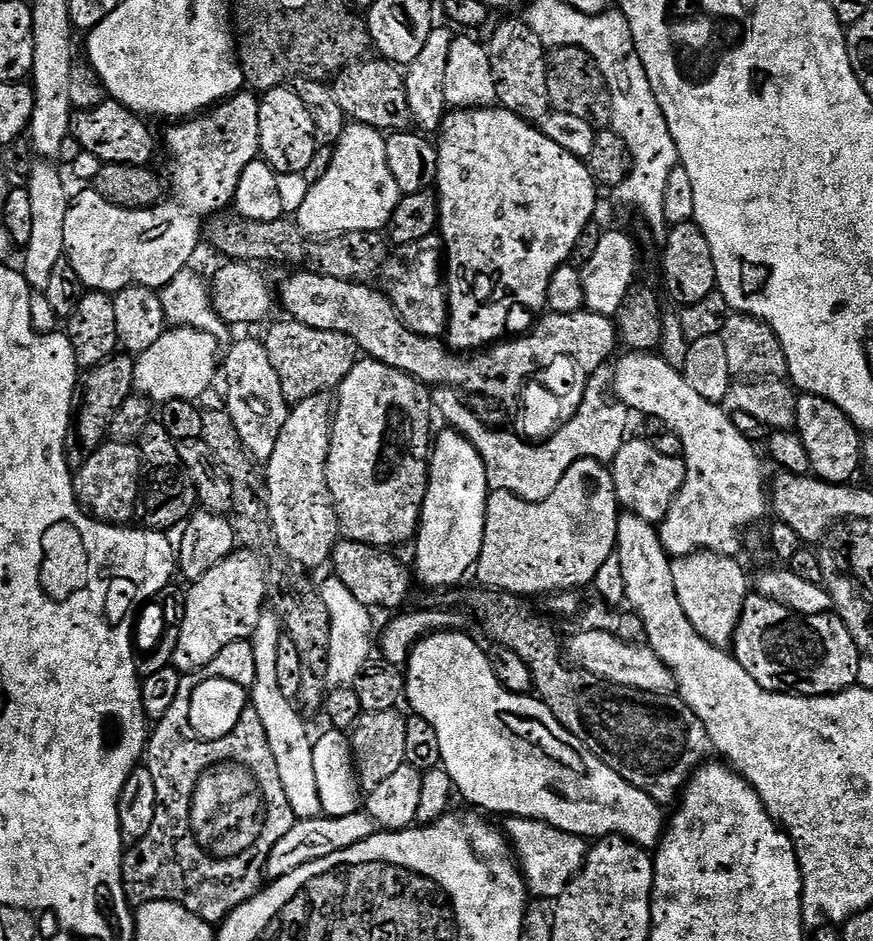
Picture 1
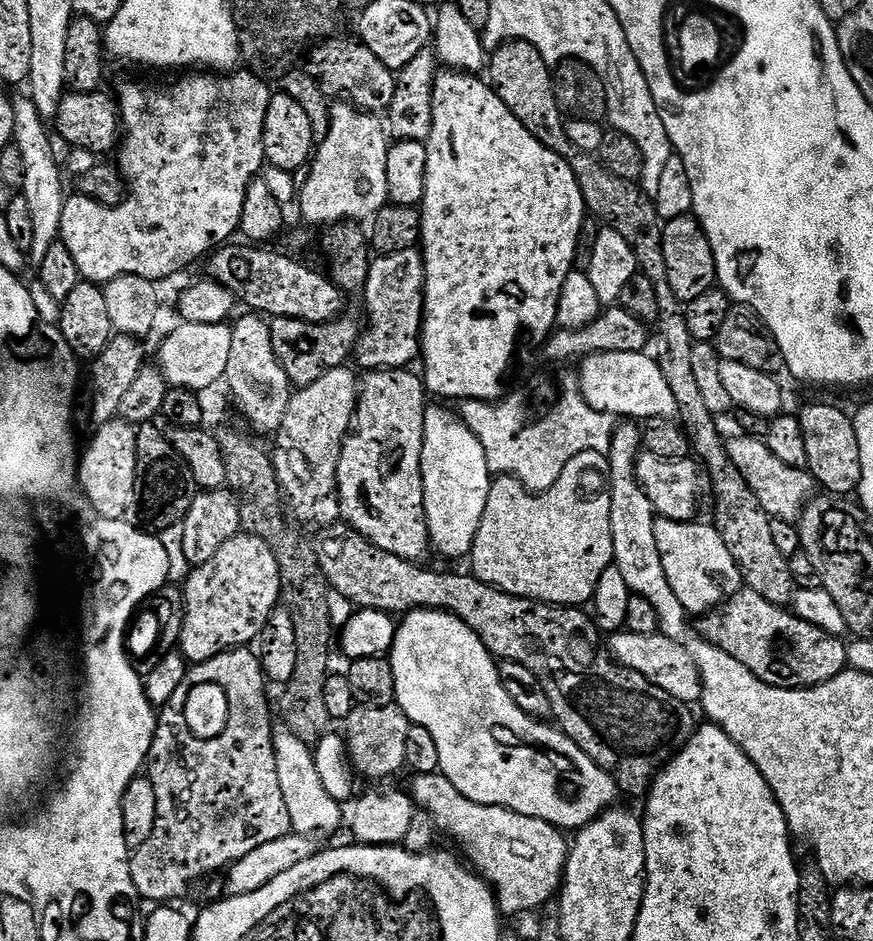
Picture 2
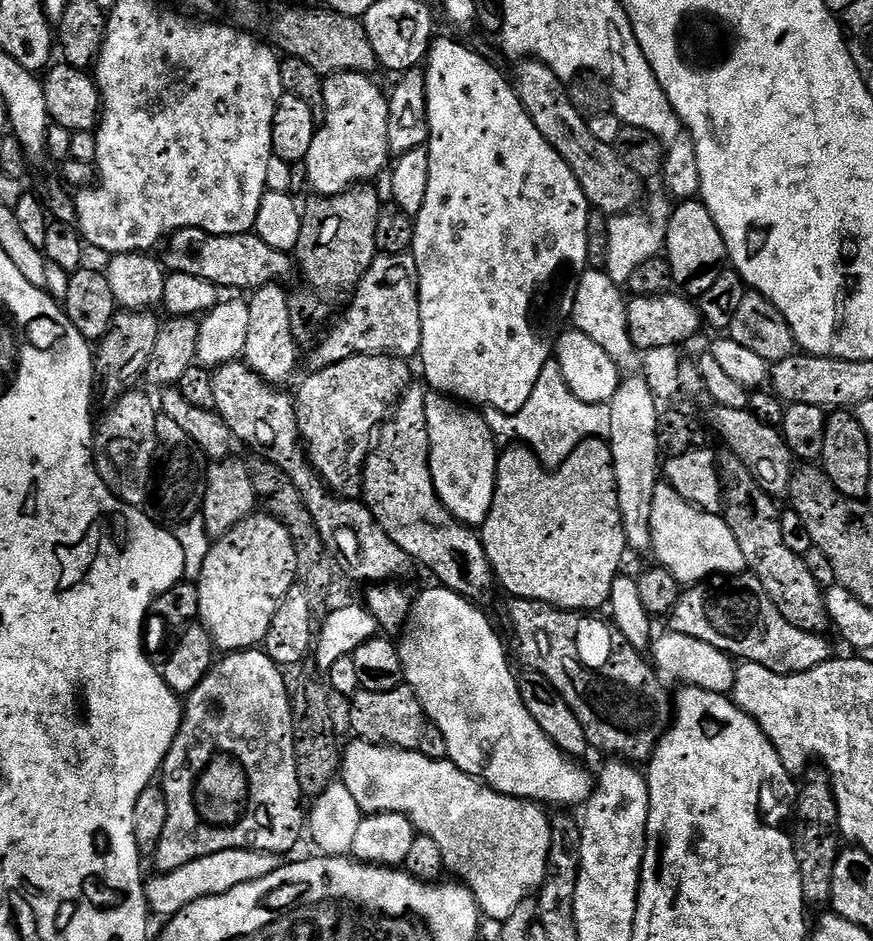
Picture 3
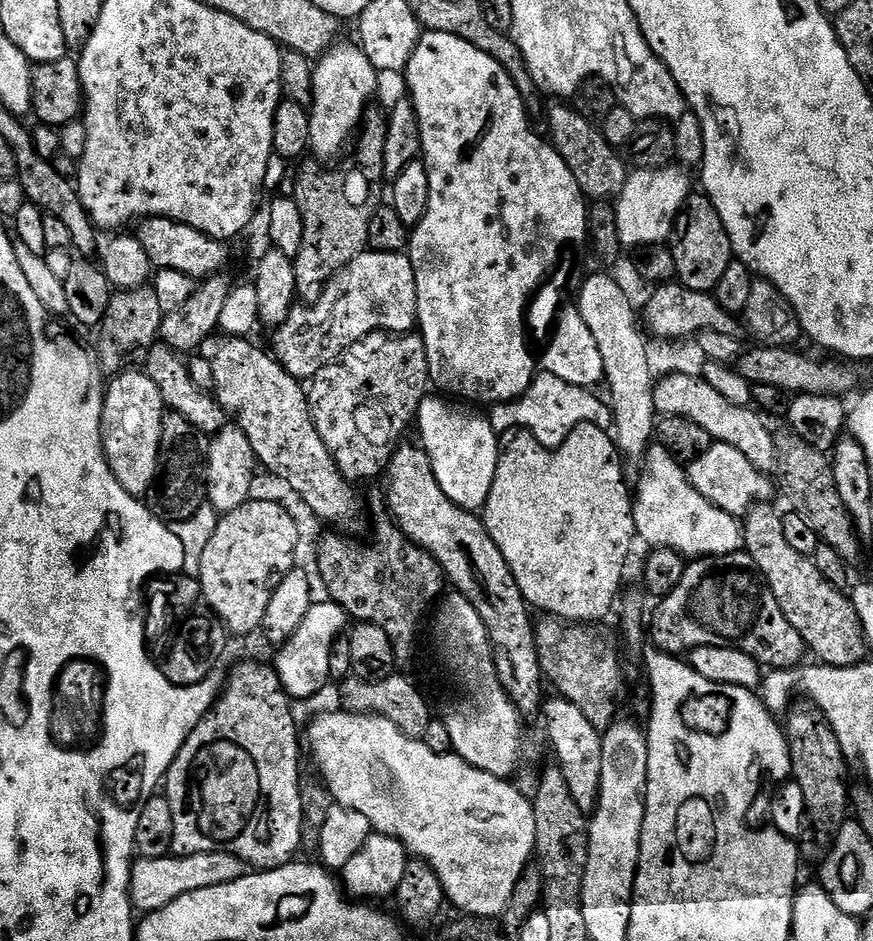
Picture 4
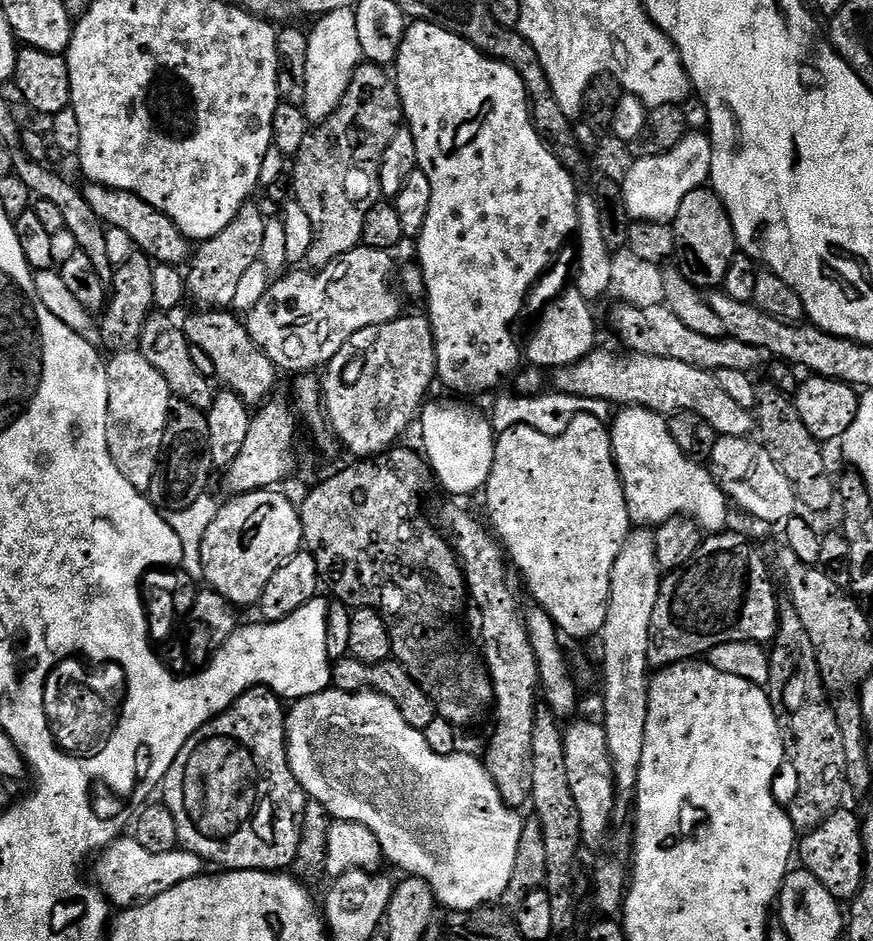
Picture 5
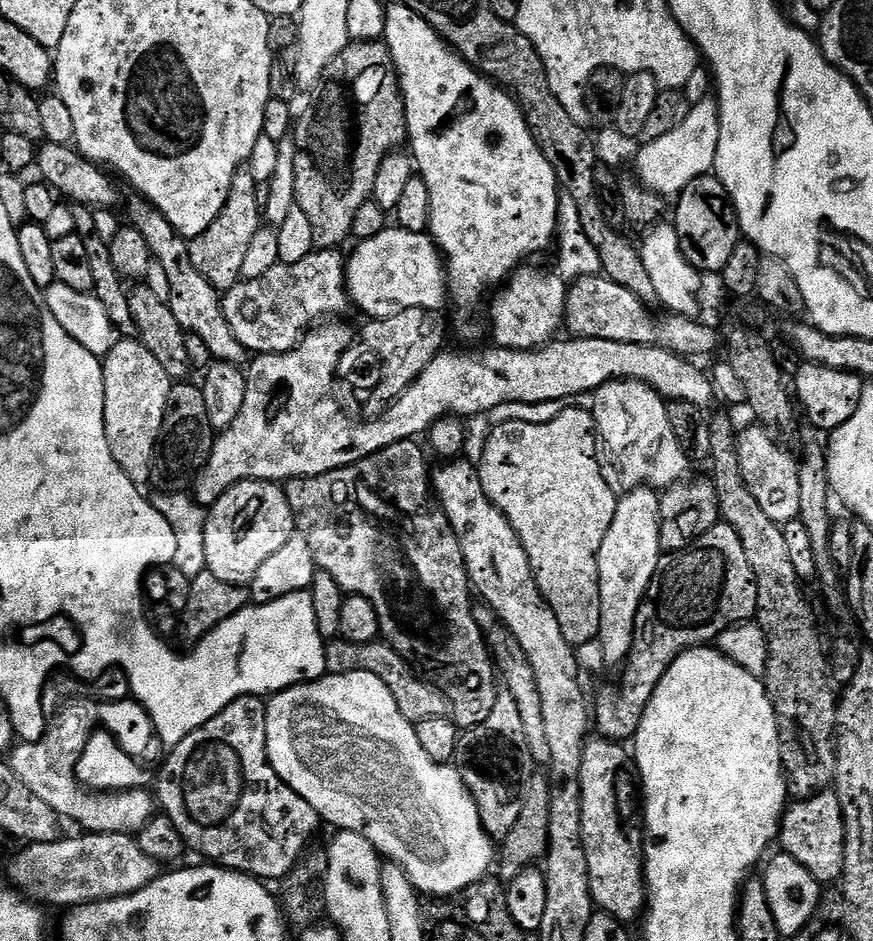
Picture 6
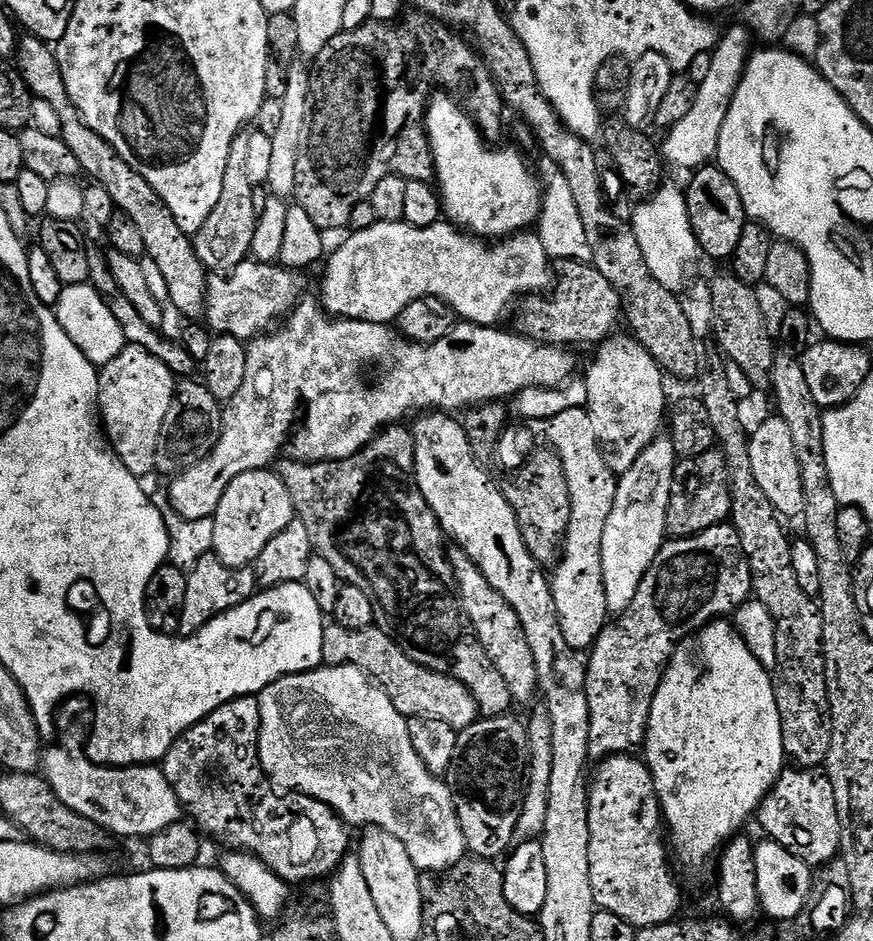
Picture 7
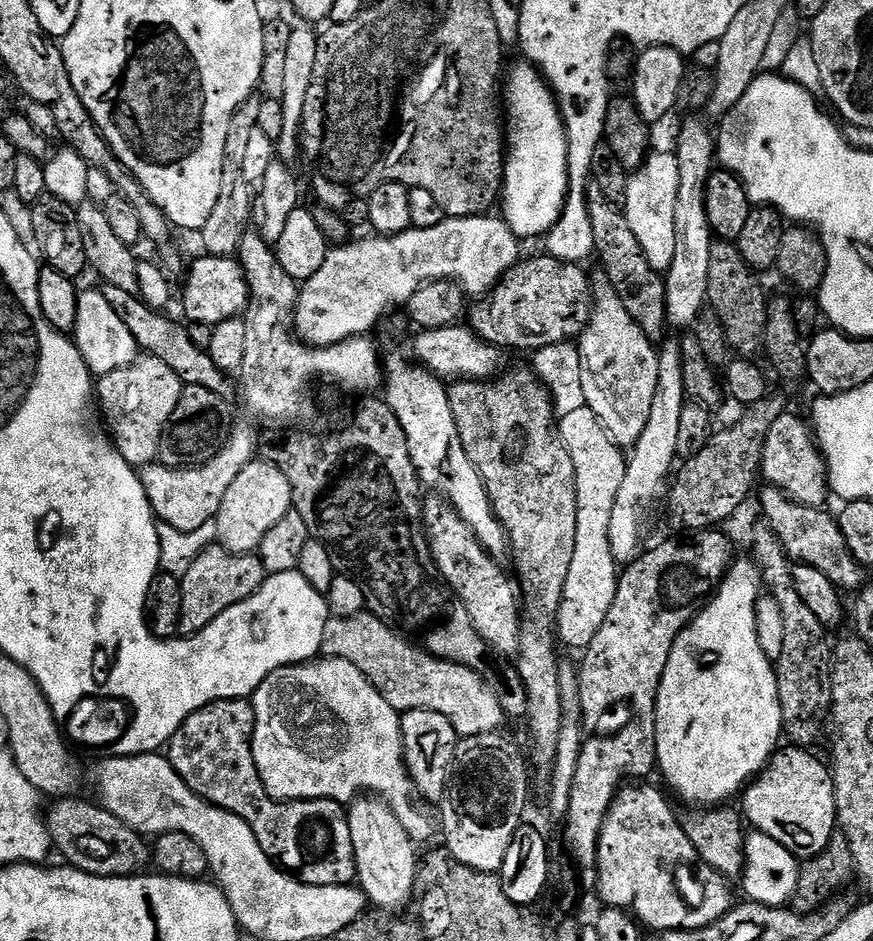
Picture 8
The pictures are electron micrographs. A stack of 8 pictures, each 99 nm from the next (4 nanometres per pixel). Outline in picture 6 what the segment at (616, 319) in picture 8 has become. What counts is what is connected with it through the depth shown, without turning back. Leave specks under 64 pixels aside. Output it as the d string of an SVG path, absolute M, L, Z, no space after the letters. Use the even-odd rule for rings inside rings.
M613 380L594 396L591 413L605 475L614 470L618 477L633 480L633 485L655 490L664 490L687 475L689 457L670 426L667 403L653 388L636 380Z

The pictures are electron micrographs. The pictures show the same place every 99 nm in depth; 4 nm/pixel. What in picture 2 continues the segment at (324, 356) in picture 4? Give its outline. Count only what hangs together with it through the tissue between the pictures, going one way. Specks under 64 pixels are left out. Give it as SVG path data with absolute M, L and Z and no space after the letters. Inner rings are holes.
M407 248L401 252L390 252L387 254L380 254L371 261L370 275L366 281L366 288L369 288L368 292L368 324L366 320L366 327L363 329L359 342L356 344L356 350L354 353L355 363L360 363L364 370L387 370L389 368L398 368L401 370L407 369L408 364L412 359L419 357L422 352L422 337L424 334L424 320L426 317L426 291L424 281L424 258L423 255L416 248Z

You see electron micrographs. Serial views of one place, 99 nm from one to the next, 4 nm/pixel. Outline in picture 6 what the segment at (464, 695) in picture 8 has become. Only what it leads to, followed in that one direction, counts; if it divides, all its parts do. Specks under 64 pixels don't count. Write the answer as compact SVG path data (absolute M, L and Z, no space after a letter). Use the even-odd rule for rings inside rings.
M336 638L327 645L326 651L329 669L337 672L351 672L359 669L362 672L378 674L378 678L382 678L382 682L390 686L390 694L394 694L394 702L398 702L398 710L402 710L407 720L413 722L435 720L445 715L446 701L440 689L417 675L408 661L403 660L388 643L352 644L346 639Z

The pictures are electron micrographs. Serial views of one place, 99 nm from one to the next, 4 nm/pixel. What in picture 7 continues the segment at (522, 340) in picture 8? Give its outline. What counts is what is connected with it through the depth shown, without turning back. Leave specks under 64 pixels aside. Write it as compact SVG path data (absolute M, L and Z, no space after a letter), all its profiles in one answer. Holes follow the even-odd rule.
M566 260L559 265L560 274L555 277L547 294L532 294L519 305L520 327L518 332L521 336L527 336L540 344L557 346L574 346L572 344L599 345L601 341L613 335L617 331L616 323L621 323L622 309L618 290L606 282L606 278L599 273L592 263L582 261Z

